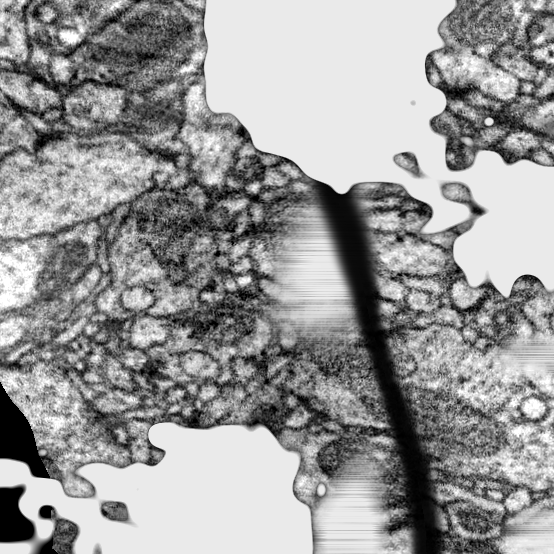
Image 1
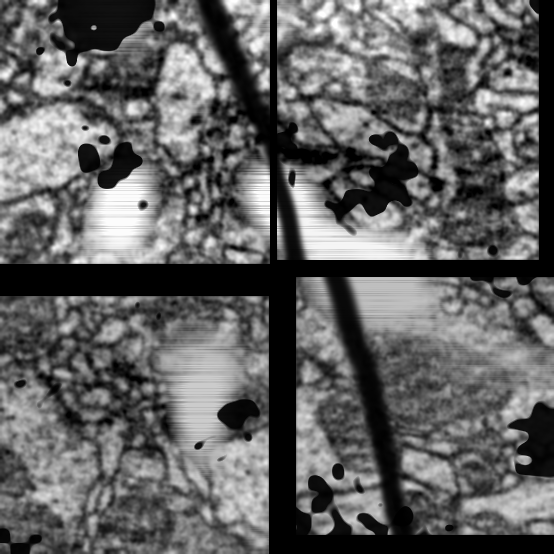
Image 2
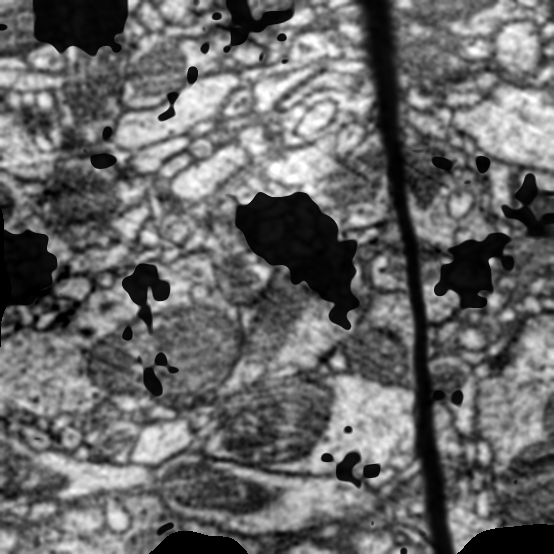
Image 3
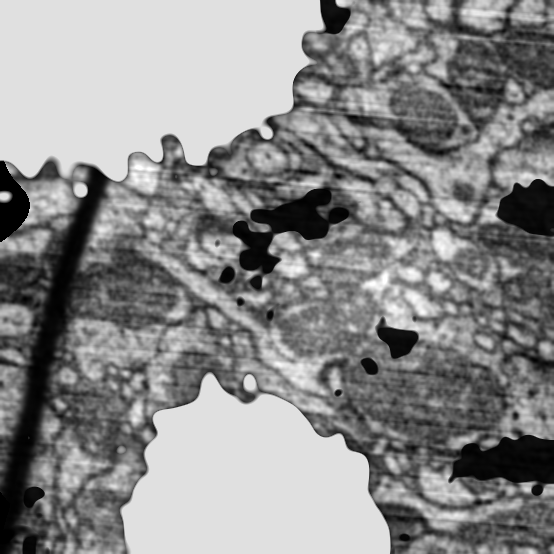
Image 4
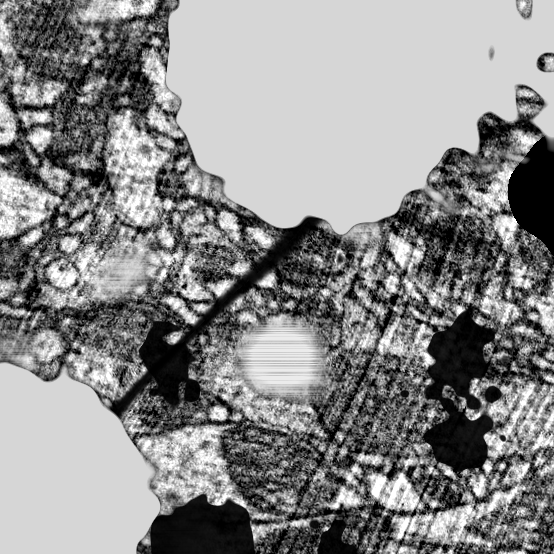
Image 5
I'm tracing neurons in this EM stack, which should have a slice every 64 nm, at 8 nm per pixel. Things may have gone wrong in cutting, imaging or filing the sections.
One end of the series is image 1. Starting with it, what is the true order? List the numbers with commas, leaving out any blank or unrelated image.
1, 2, 3, 5, 4

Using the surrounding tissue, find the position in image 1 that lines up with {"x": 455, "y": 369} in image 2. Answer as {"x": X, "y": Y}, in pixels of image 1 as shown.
{"x": 448, "y": 414}

